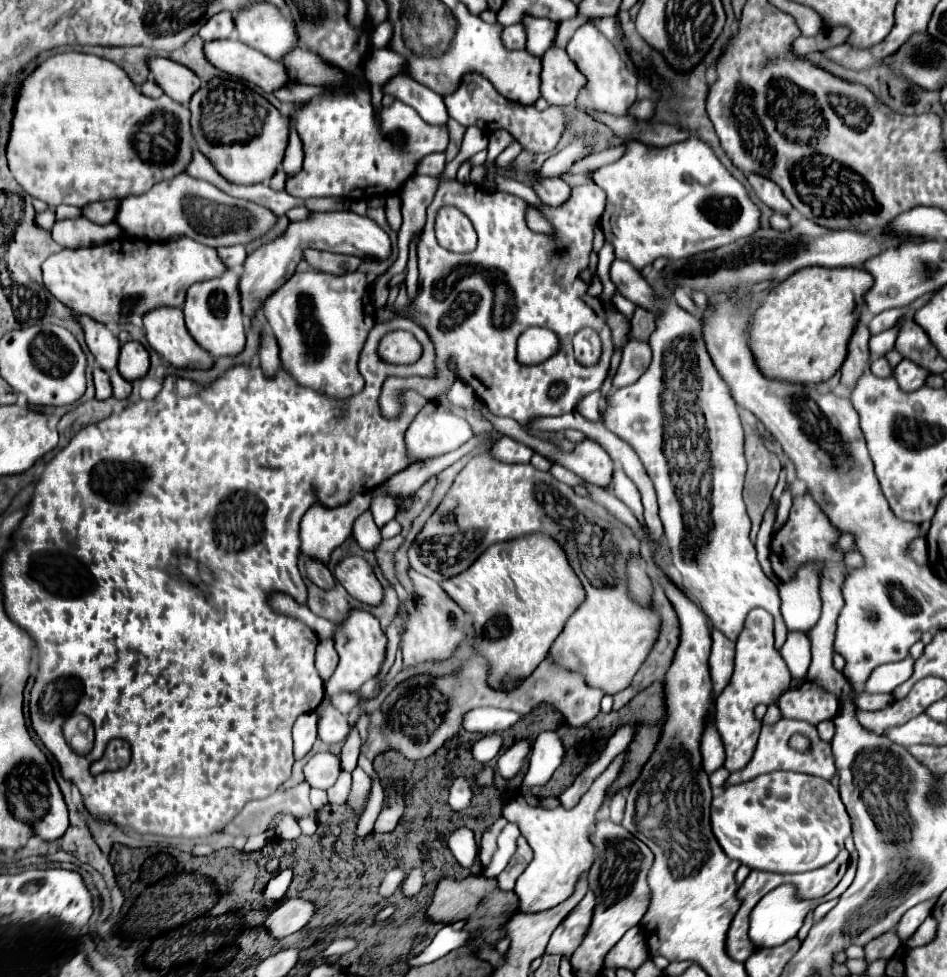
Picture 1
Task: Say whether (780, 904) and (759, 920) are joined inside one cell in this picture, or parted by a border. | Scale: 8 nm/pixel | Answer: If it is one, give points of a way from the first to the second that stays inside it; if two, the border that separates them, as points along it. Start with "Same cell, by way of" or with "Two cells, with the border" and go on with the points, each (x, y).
Same cell, by way of (769, 914)

